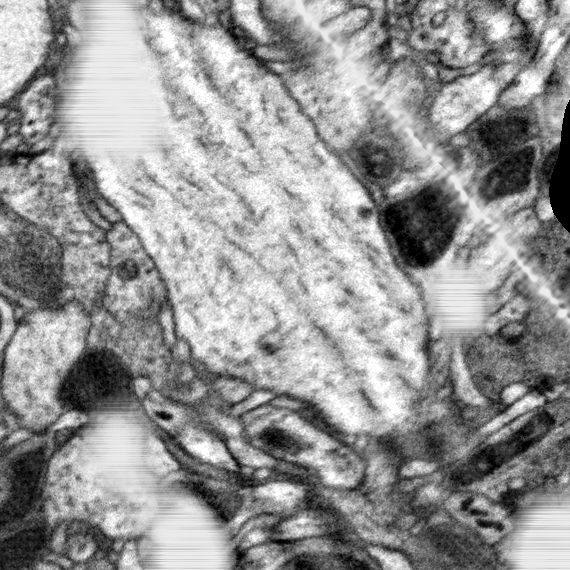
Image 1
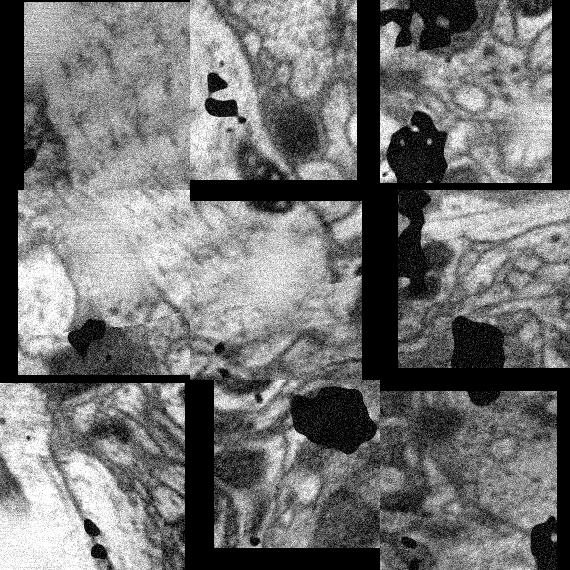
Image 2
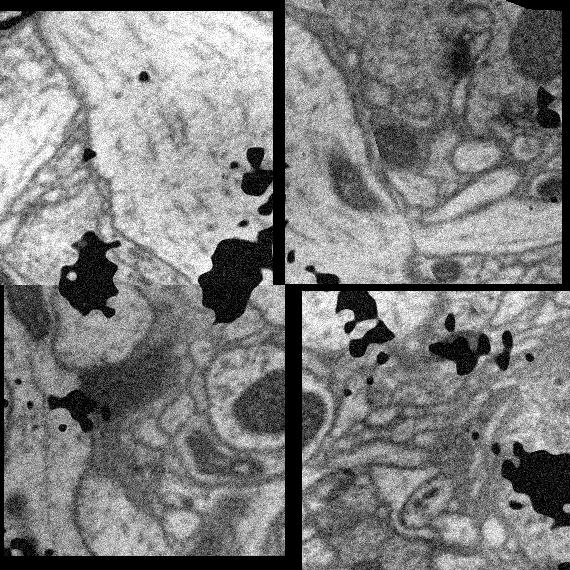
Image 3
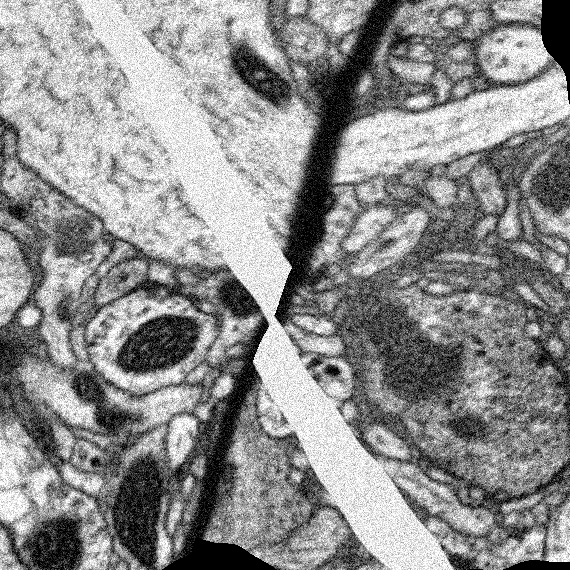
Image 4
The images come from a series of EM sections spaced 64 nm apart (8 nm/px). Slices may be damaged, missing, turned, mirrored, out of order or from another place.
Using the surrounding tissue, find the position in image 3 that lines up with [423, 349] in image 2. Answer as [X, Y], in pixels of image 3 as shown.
[463, 411]

